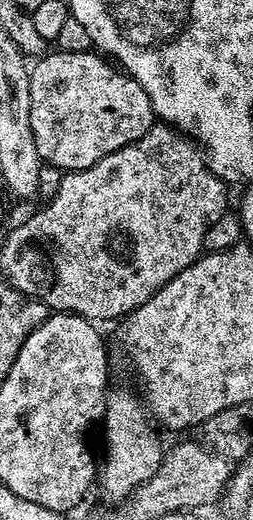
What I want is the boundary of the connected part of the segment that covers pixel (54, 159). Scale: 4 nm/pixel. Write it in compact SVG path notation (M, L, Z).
M47 53L33 63L30 78L31 126L35 146L43 163L58 166L63 172L87 170L104 156L140 140L155 125L156 115L144 88L140 88L138 81L107 61L101 53Z

